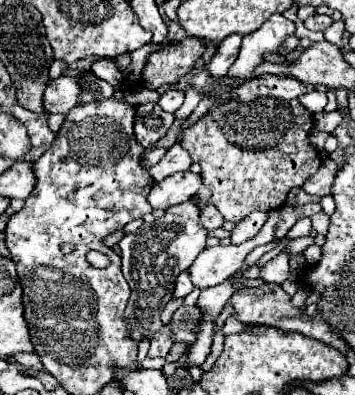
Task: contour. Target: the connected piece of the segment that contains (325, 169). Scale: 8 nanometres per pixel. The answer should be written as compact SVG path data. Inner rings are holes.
M325 158L321 168L309 178L309 182L305 182L305 186L301 186L305 192L309 194L317 194L317 196L325 196L331 192L331 186L334 184L335 176L339 172L339 164L333 162L331 158Z

